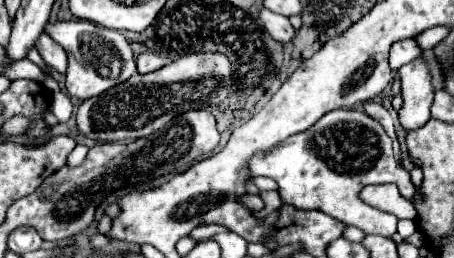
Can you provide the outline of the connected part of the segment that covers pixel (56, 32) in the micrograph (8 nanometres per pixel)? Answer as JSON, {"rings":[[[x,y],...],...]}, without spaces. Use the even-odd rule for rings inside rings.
{"rings":[[[56,21],[56,23],[46,23],[44,33],[50,35],[56,43],[64,47],[68,53],[68,73],[66,73],[66,89],[70,97],[76,97],[80,101],[96,97],[114,85],[120,85],[128,77],[136,73],[136,63],[132,49],[124,35],[120,31],[112,31],[106,27],[100,27],[90,21]],[[96,61],[98,71],[96,71]]]}

